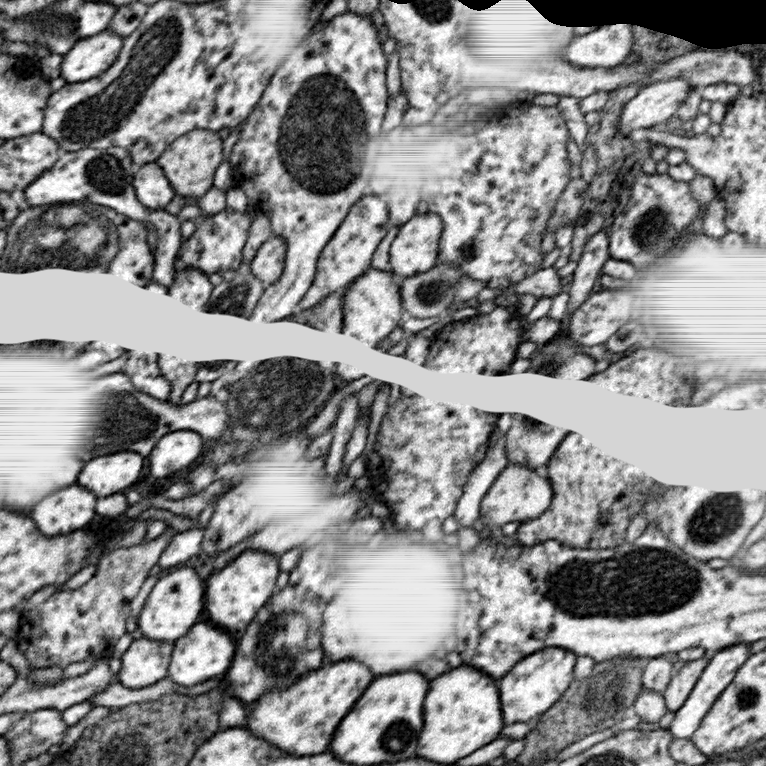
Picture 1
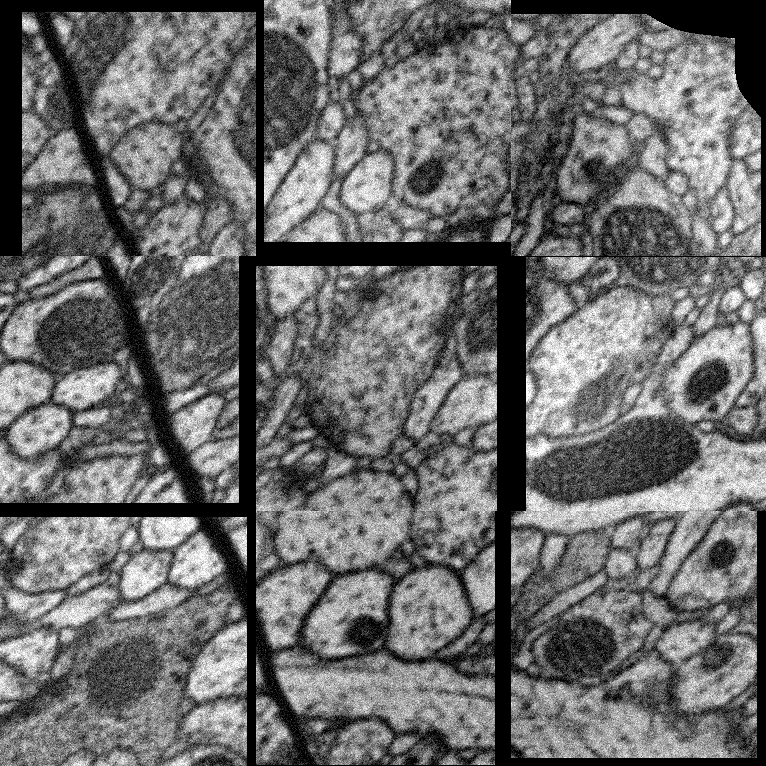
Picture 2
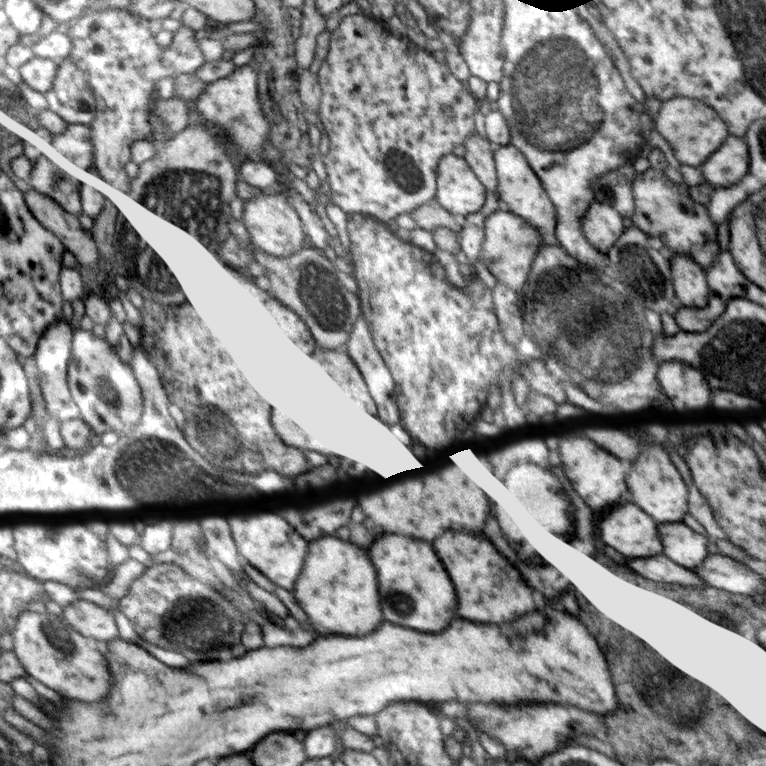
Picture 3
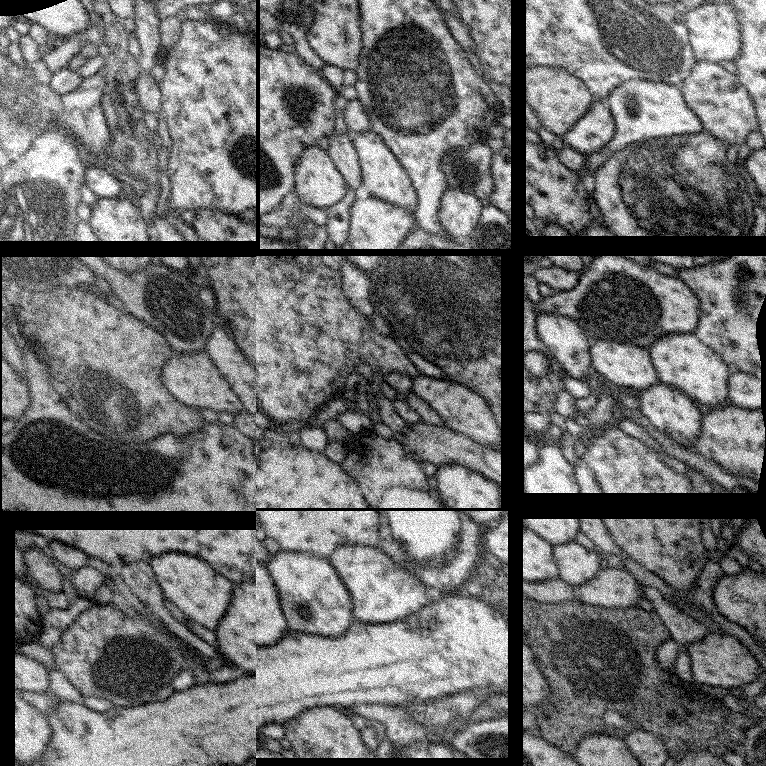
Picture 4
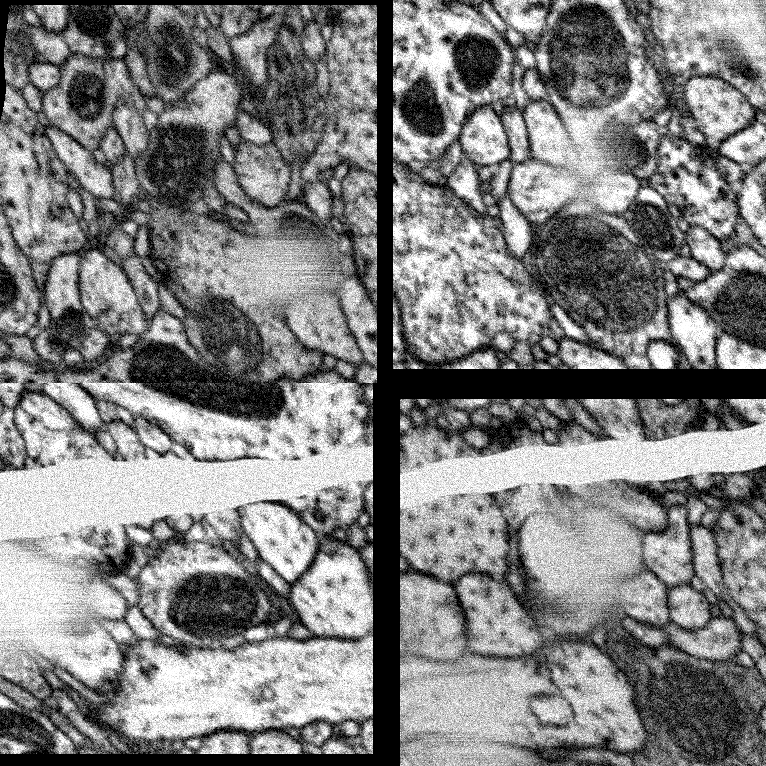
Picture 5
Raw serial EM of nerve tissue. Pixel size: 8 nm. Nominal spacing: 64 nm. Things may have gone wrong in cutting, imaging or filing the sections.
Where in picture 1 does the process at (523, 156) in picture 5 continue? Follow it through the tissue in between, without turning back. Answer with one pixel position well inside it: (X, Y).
(401, 200)

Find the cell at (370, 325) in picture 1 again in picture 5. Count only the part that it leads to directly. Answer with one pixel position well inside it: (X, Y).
(538, 189)

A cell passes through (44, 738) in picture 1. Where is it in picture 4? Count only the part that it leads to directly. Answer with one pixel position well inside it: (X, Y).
(683, 629)

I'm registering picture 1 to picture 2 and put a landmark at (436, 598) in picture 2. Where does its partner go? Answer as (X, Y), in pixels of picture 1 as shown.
(472, 704)

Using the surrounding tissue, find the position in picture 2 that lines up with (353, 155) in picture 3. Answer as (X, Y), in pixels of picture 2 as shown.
(485, 164)

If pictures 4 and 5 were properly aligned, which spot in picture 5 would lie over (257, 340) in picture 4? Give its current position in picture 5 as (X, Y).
(413, 281)

